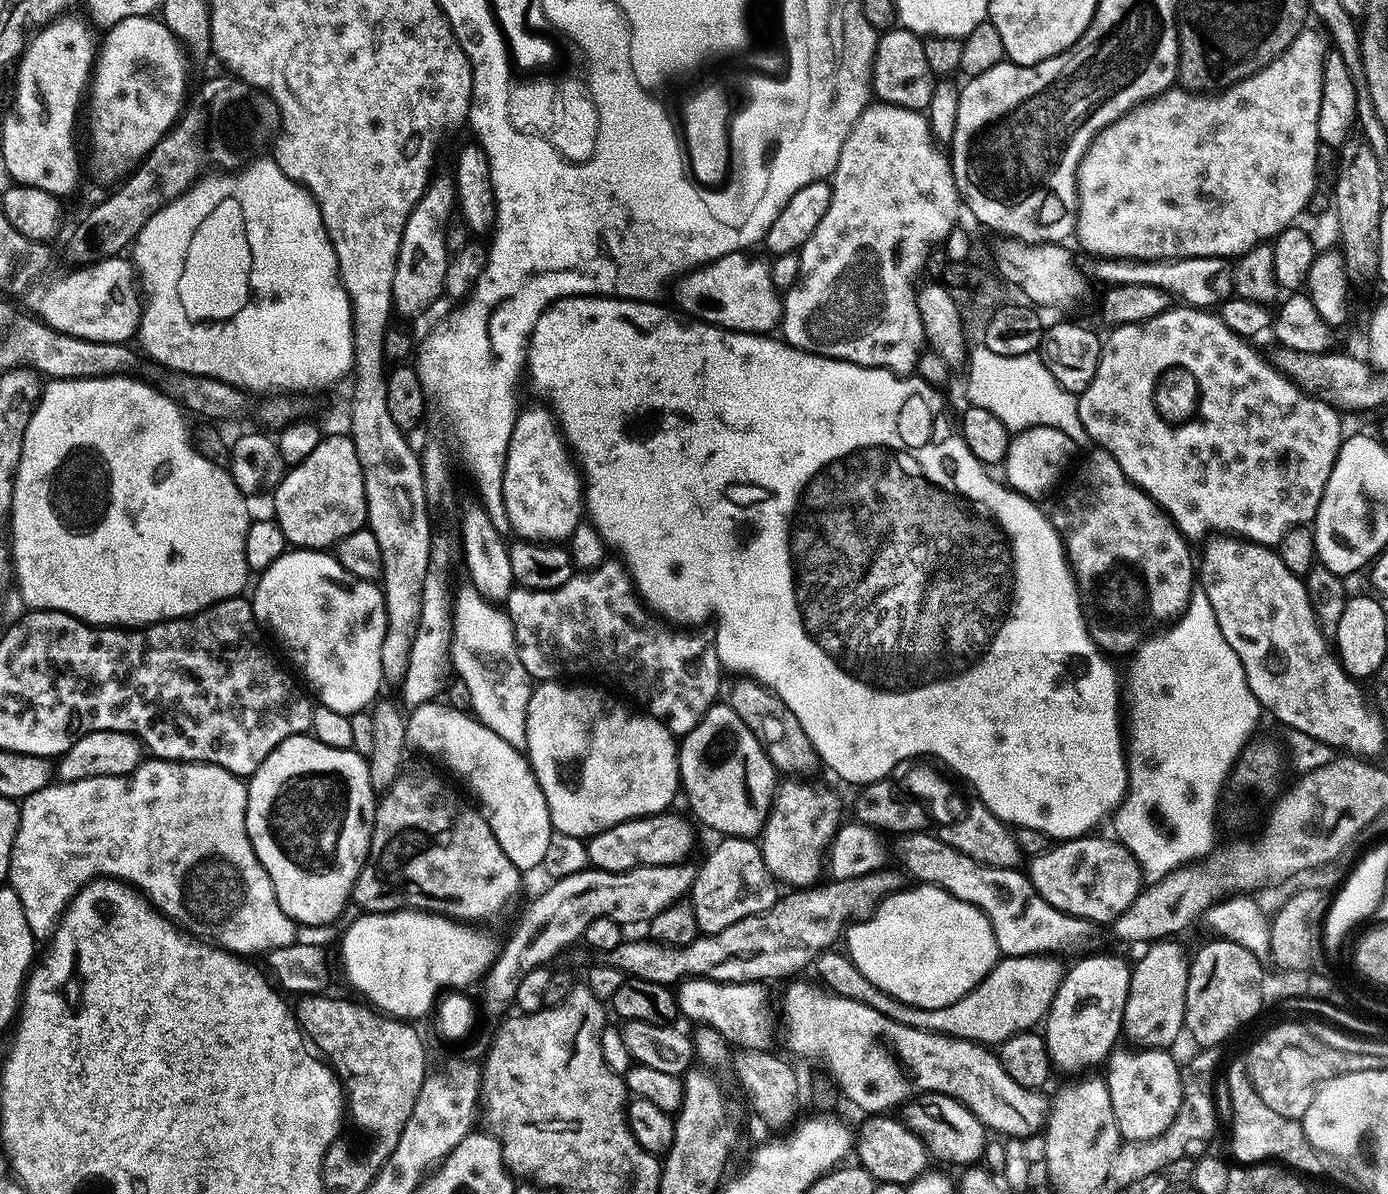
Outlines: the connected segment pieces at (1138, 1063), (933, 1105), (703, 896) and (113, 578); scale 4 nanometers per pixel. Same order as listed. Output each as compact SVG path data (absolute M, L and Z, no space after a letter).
M1117 1046L1112 1049L1106 1061L1108 1076L1106 1083L1110 1090L1110 1106L1114 1106L1114 1118L1125 1141L1158 1138L1174 1122L1178 1106L1182 1106L1181 1065L1162 1048L1141 1048L1139 1046Z
M928 1092L909 1100L903 1105L903 1112L903 1123L924 1143L924 1147L935 1159L937 1156L948 1164L962 1164L961 1166L972 1166L979 1161L976 1159L983 1154L989 1133L982 1121L962 1102L937 1092Z
M729 836L719 842L721 844L705 858L704 865L699 865L690 893L694 918L705 936L713 936L726 930L726 926L734 926L734 922L742 922L742 918L770 910L778 899L777 881L768 873L755 839Z
M132 374L91 376L88 380L52 378L43 385L22 442L22 458L18 461L16 471L10 521L10 555L16 569L14 584L21 601L29 609L65 612L93 626L147 626L157 624L159 620L193 616L211 604L239 597L243 593L240 591L249 587L250 569L246 562L249 501L225 469L217 468L202 455L194 443L193 433L188 433L189 417L185 409L169 396L156 388L148 388L146 381L135 380Z

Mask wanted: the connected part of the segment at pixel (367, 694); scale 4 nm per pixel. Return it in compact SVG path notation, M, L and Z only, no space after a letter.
M298 548L295 550L286 550L281 554L273 564L266 569L265 572L259 573L258 579L260 580L251 589L252 596L250 595L250 603L254 614L256 615L256 622L261 626L266 626L270 631L276 635L276 640L282 647L288 651L290 659L296 663L295 671L297 673L304 672L303 683L310 689L312 687L311 695L315 697L317 701L323 707L330 710L338 710L342 714L351 716L353 712L365 711L381 695L380 684L384 680L382 674L382 638L386 638L386 630L388 629L388 615L384 609L384 594L383 591L371 580L359 580L354 574L350 574L336 561L335 555L329 554L324 550L313 550L310 548Z

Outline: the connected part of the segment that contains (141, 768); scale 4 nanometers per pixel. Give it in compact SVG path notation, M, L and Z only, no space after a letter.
M145 759L129 776L103 776L102 778L82 778L78 782L53 782L42 790L25 796L19 801L20 821L18 834L12 847L12 861L8 867L7 883L18 894L18 902L22 902L22 914L26 914L26 922L37 941L44 942L55 933L64 911L68 909L72 899L79 895L85 884L91 880L107 878L119 880L143 894L148 903L161 916L175 922L185 933L191 934L206 944L214 944L225 948L228 952L249 954L260 952L266 954L278 946L290 946L297 943L298 925L291 920L278 906L278 898L274 894L274 886L270 882L270 874L258 862L258 854L254 854L254 846L246 834L246 802L248 801L248 786L241 777L230 774L222 766L213 764L189 764L178 760Z

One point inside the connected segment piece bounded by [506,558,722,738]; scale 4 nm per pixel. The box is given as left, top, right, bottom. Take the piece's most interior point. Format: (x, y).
(596, 624)

